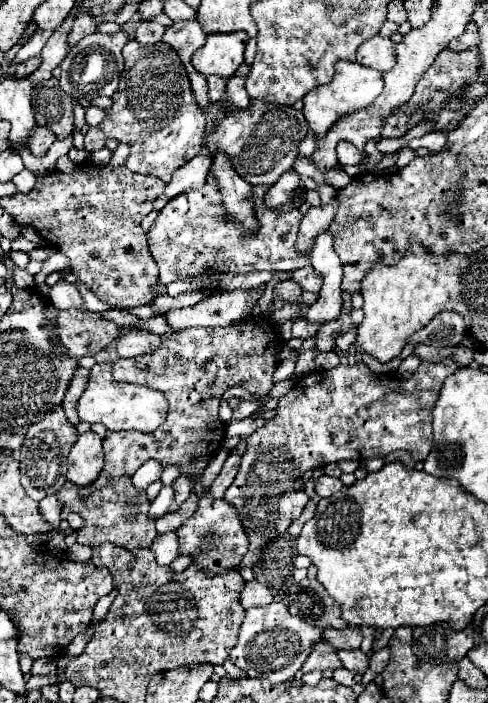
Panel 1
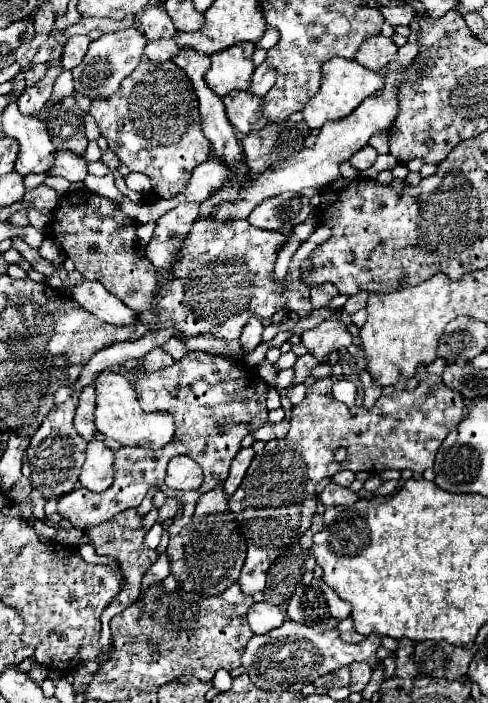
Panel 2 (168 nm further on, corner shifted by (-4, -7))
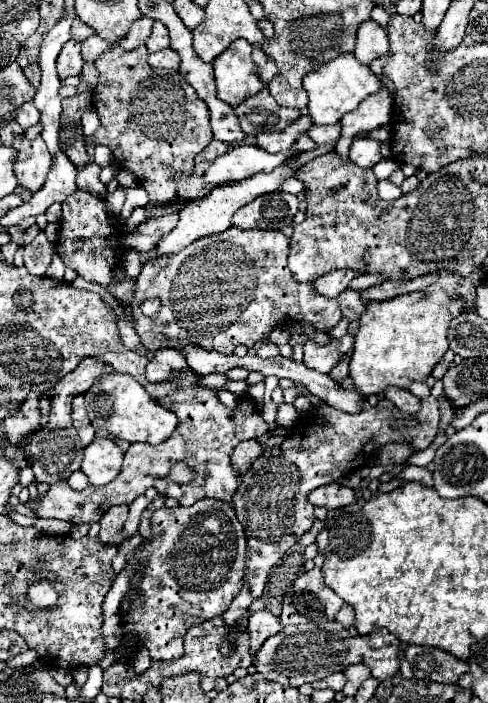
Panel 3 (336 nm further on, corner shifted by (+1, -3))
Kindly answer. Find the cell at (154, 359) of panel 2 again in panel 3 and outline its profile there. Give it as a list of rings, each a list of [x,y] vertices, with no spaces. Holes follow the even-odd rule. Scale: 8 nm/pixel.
[[[164,349],[156,351],[154,359],[146,367],[146,379],[152,383],[162,383],[168,379],[174,379],[182,371],[190,371],[190,365],[178,349]]]

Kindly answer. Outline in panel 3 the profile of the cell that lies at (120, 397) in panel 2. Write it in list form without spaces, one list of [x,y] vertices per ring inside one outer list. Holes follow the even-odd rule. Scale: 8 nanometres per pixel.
[[[108,373],[96,381],[96,385],[88,391],[92,395],[92,407],[88,407],[90,423],[98,429],[108,431],[116,439],[124,439],[130,443],[150,443],[158,445],[166,441],[174,429],[178,427],[178,417],[162,407],[152,395],[146,393],[146,389],[132,377],[132,375],[120,375],[120,373]]]

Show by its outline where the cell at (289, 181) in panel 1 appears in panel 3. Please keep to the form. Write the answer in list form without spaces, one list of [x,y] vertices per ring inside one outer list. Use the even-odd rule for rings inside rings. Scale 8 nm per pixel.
[[[282,191],[266,193],[238,209],[232,217],[232,225],[238,229],[284,229],[292,225],[296,211],[296,195]]]

